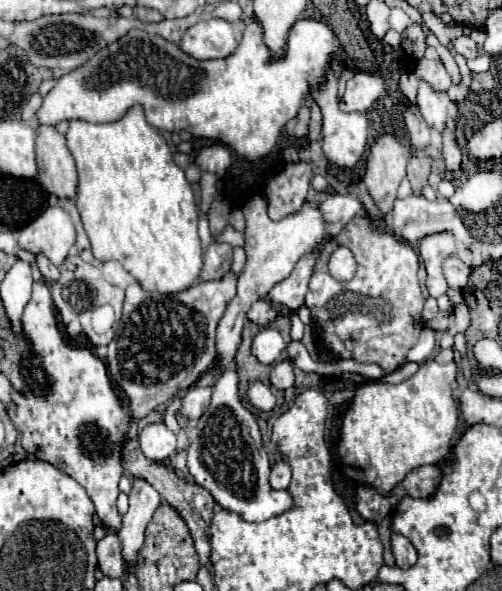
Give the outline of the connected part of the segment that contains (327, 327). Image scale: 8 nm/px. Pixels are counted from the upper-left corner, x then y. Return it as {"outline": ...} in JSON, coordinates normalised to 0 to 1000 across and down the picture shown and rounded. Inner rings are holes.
{"outline":[[[707,367],[703,374],[695,374],[695,381],[687,381],[687,391],[679,391],[643,421],[639,435],[631,438],[631,448],[627,448],[620,475],[616,475],[608,519],[627,533],[631,550],[647,563],[647,580],[655,584],[655,591],[667,601],[675,601],[679,607],[703,604],[703,607],[723,611],[723,614],[751,614],[767,628],[779,631],[807,614],[807,601],[831,580],[835,560],[843,553],[835,540],[839,540],[839,526],[847,516],[847,503],[843,503],[839,486],[835,486],[831,459],[835,459],[835,435],[831,435],[831,425],[823,415],[815,415],[811,408],[799,408],[787,398],[759,394],[723,367]],[[671,418],[691,418],[707,431],[707,442],[711,442],[711,462],[691,479],[663,472],[655,455],[651,455],[655,431]]]}

